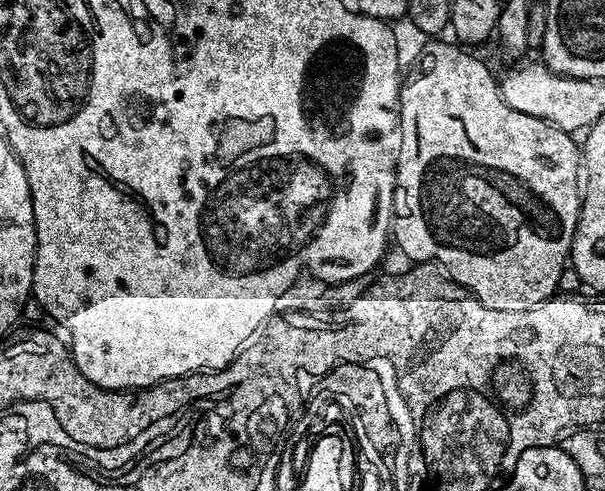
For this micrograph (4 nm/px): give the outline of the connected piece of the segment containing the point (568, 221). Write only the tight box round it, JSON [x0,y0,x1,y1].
[390,40,582,312]

